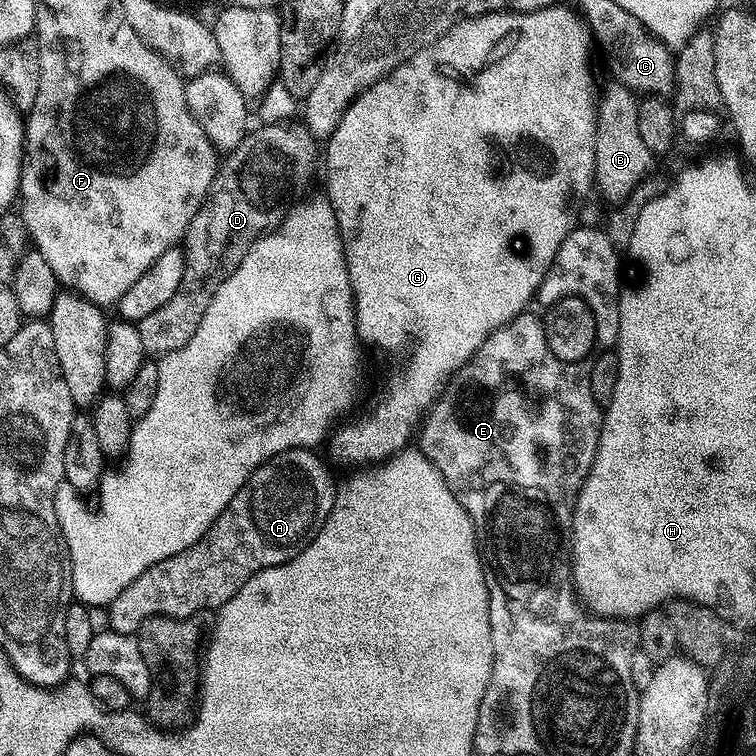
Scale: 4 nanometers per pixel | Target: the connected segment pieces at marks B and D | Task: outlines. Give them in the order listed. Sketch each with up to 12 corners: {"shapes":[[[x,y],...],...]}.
{"shapes":[[[612,82],[596,113],[595,187],[619,206],[654,155],[638,96]],[[299,123],[249,131],[184,231],[178,294],[136,324],[194,338],[218,286],[316,172]]]}

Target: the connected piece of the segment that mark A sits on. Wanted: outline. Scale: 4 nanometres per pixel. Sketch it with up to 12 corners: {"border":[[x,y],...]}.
{"border":[[315,451],[250,474],[190,546],[112,596],[107,627],[218,610],[312,543],[338,488]]}

